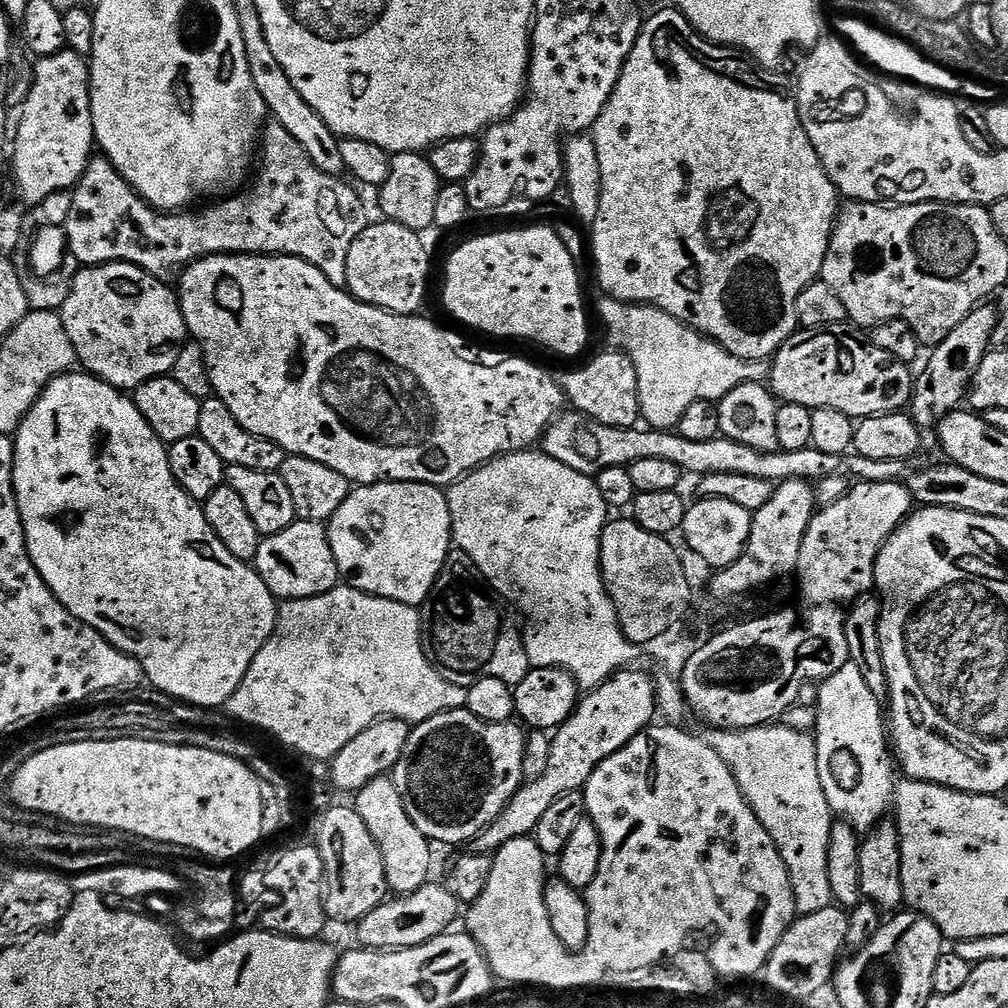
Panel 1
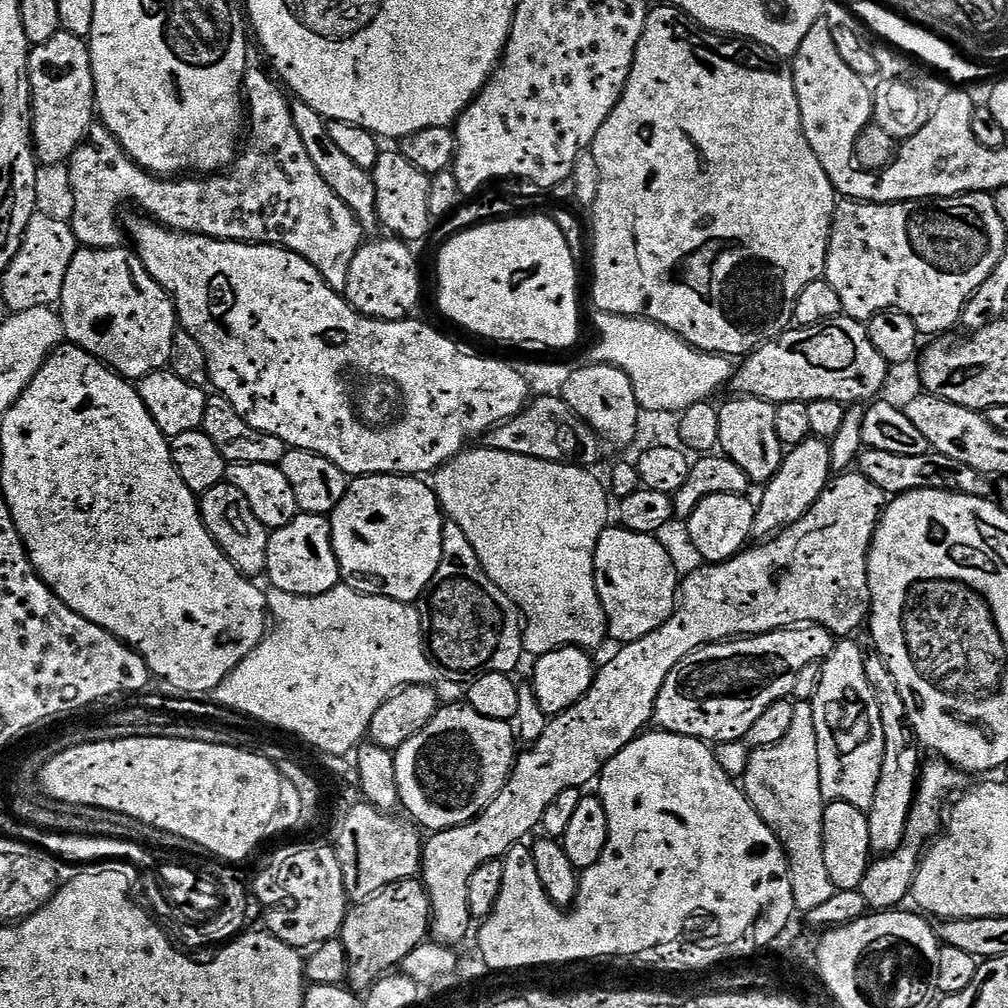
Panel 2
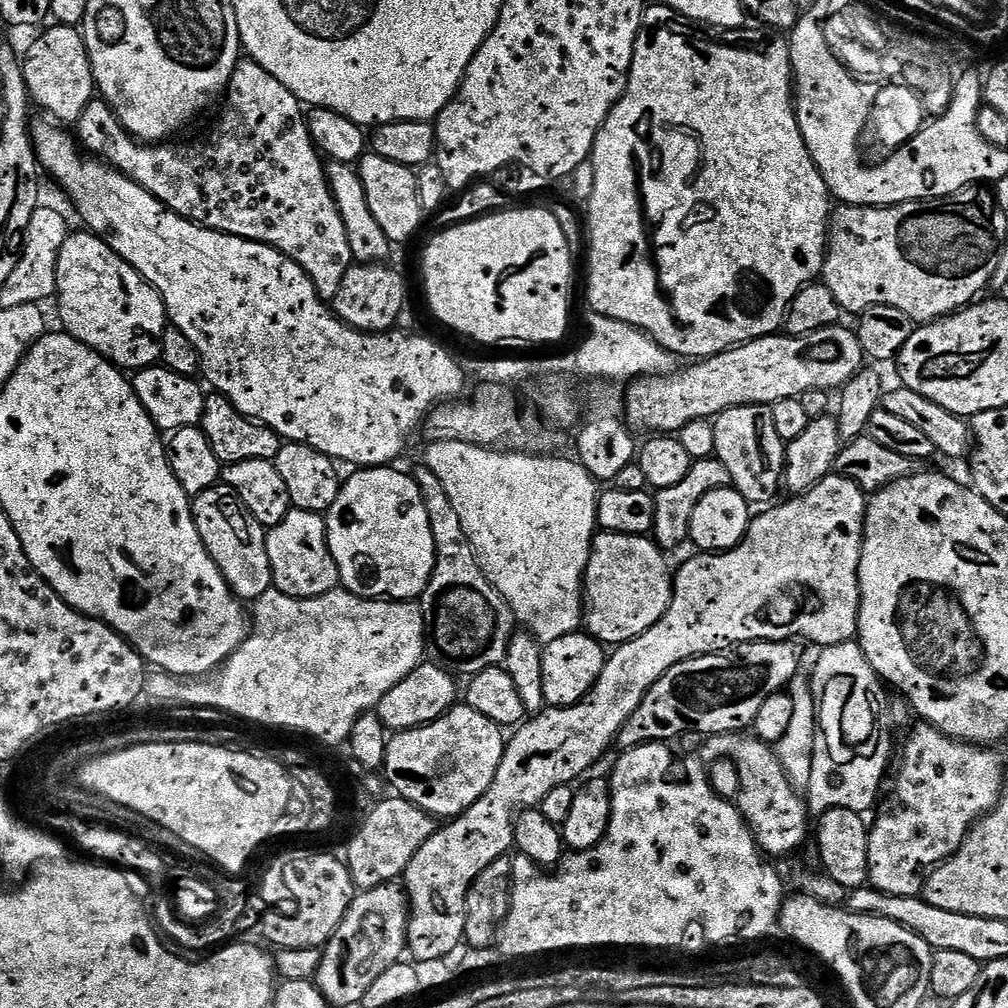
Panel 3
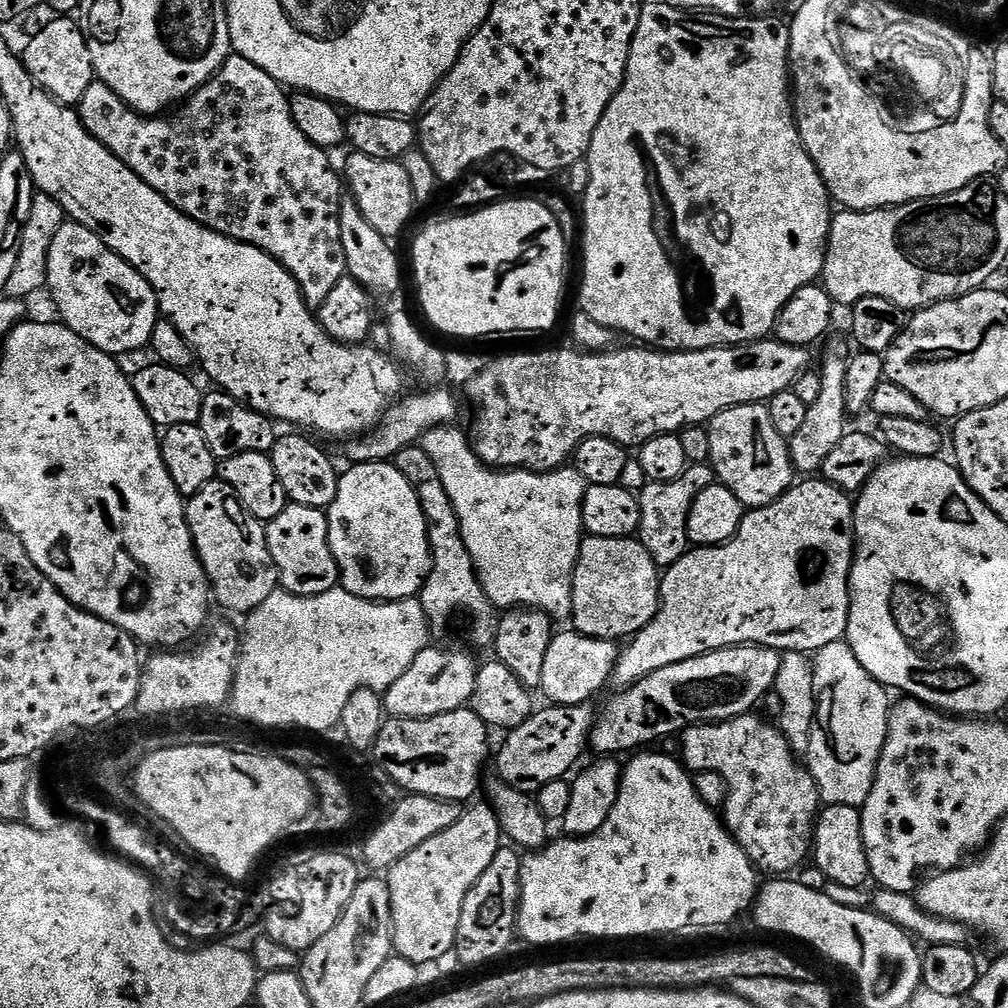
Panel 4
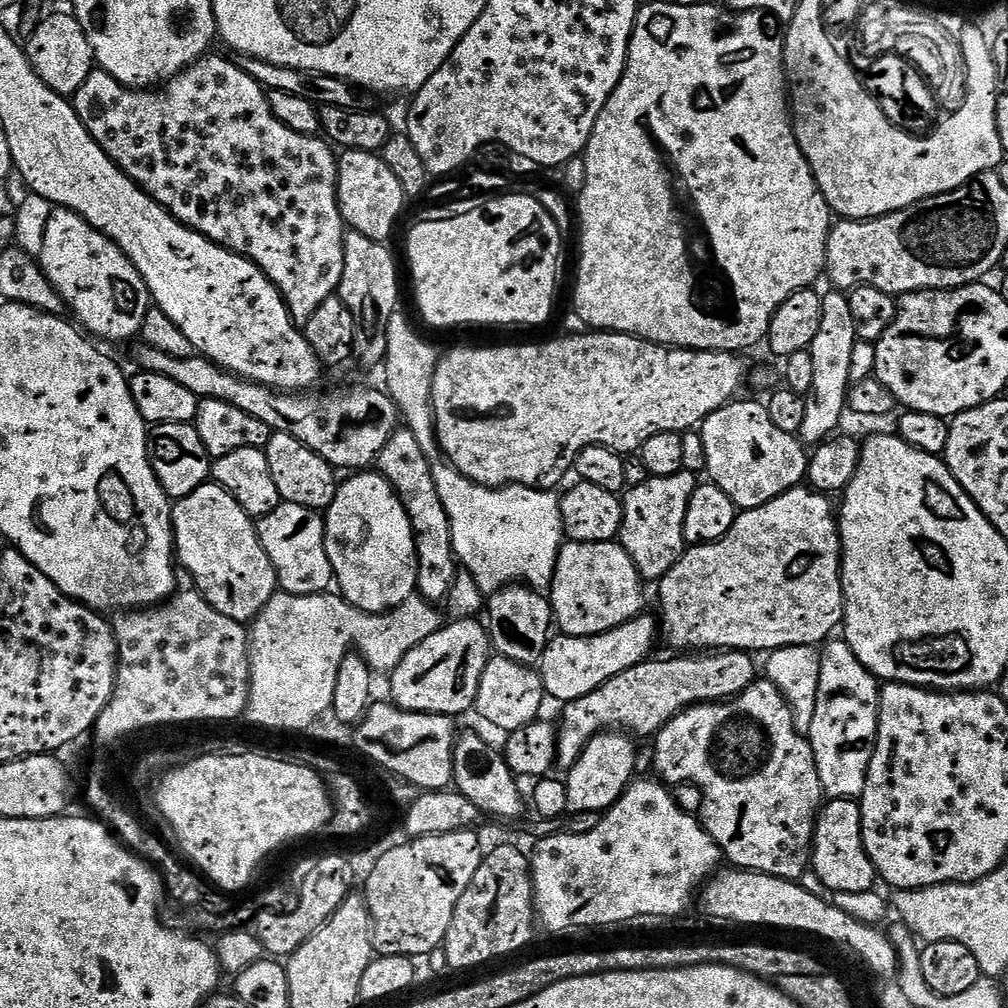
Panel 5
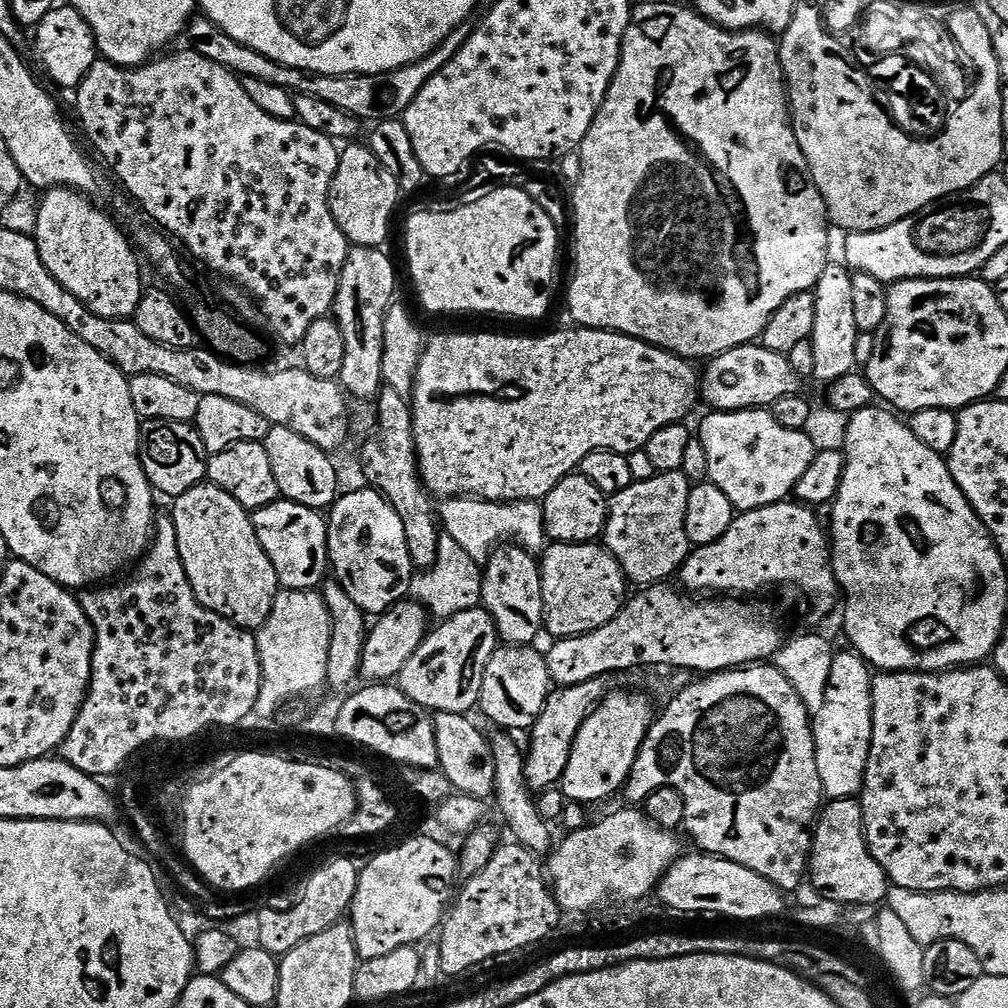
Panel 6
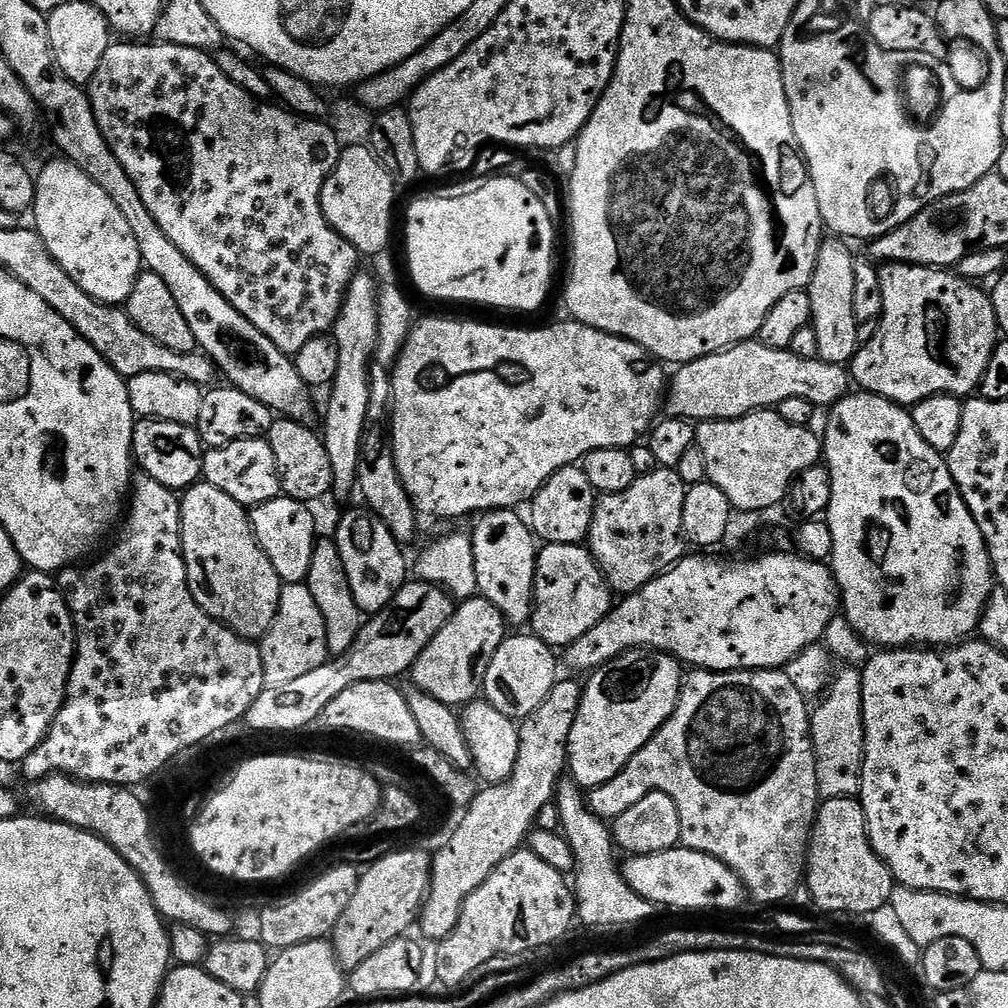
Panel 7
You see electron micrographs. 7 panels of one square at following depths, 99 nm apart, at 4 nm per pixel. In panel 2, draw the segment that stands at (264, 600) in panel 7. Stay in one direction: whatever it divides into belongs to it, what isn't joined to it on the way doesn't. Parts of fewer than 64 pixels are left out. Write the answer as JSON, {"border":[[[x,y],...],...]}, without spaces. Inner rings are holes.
{"border":[[[227,482],[214,486],[199,497],[200,517],[208,528],[208,533],[216,539],[216,545],[234,562],[234,566],[243,576],[260,578],[268,567],[269,529],[250,510],[246,503],[246,494],[238,486]]]}

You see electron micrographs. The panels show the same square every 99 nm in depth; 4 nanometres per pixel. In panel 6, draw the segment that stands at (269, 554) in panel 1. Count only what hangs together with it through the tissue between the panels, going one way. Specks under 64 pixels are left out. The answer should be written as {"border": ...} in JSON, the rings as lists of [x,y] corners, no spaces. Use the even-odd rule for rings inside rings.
{"border":[[[281,498],[270,506],[255,509],[251,517],[258,542],[262,542],[262,550],[266,550],[278,574],[281,589],[311,592],[325,583],[324,575],[330,572],[328,521],[317,509]]]}

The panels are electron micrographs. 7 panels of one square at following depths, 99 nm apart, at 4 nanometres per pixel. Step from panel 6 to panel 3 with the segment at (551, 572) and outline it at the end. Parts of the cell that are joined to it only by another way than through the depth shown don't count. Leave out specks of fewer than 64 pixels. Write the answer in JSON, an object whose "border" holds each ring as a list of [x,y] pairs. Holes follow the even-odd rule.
{"border":[[[597,531],[584,571],[587,635],[605,646],[619,646],[646,634],[672,601],[673,569],[655,539]]]}

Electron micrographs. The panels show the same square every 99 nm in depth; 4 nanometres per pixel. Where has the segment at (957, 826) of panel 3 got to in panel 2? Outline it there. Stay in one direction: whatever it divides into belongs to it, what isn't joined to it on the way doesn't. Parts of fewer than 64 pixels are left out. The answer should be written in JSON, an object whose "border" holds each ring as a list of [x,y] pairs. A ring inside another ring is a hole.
{"border":[[[932,758],[929,764],[927,761],[921,767],[920,781],[916,786],[916,797],[912,803],[902,846],[891,852],[889,856],[873,859],[866,870],[866,878],[862,878],[860,883],[858,891],[862,894],[865,905],[869,909],[896,910],[903,905],[900,903],[904,899],[906,901],[909,899],[914,878],[922,867],[922,853],[929,842],[935,841],[941,835],[942,817],[945,815],[946,805],[949,803],[948,795],[956,791],[959,793],[965,787],[965,785],[963,786],[964,780],[966,780],[965,773],[946,760]]]}

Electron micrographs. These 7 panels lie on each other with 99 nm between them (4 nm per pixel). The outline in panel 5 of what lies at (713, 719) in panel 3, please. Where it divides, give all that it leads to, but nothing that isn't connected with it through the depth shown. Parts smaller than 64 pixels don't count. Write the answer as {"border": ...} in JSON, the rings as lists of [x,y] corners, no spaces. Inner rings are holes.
{"border":[[[724,650],[719,654],[688,654],[685,660],[649,658],[634,666],[590,694],[563,705],[556,737],[555,767],[567,770],[582,754],[589,740],[609,730],[627,730],[637,737],[655,737],[679,712],[696,704],[710,704],[732,697],[756,683],[758,673],[751,655],[739,650]]]}

